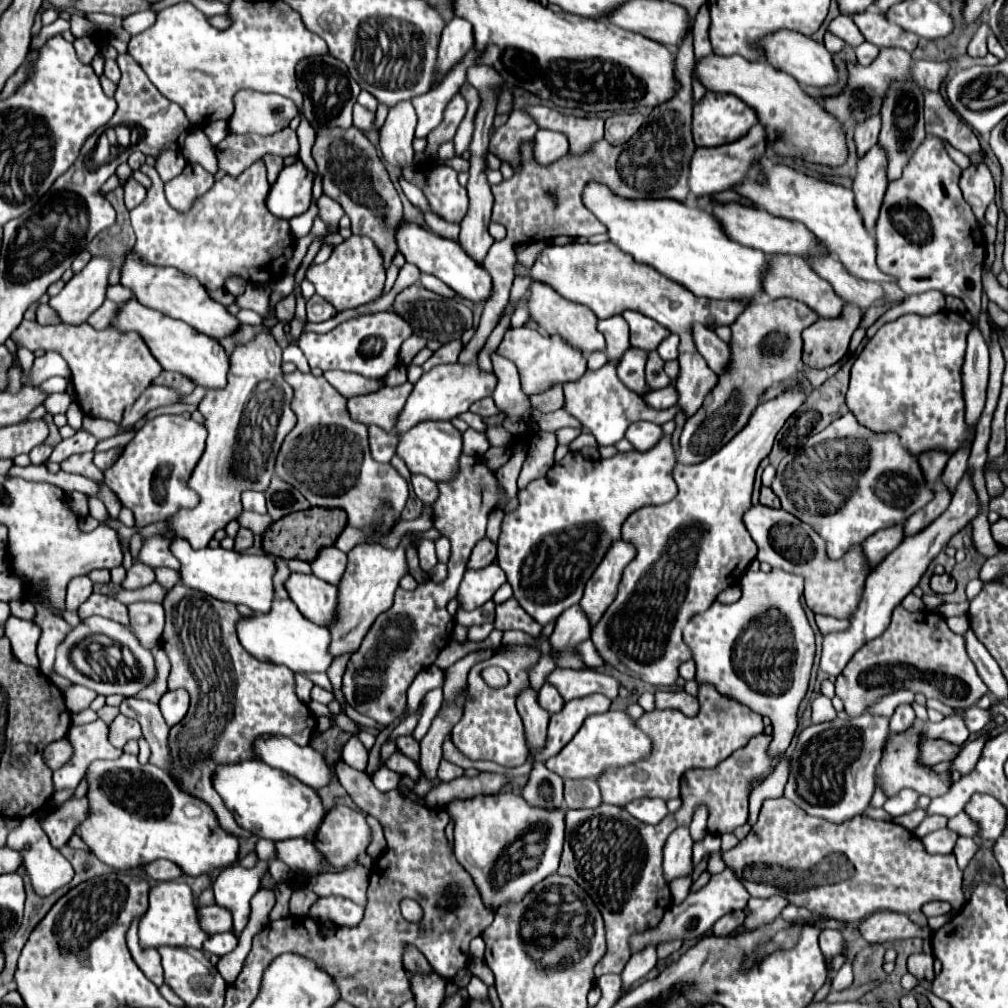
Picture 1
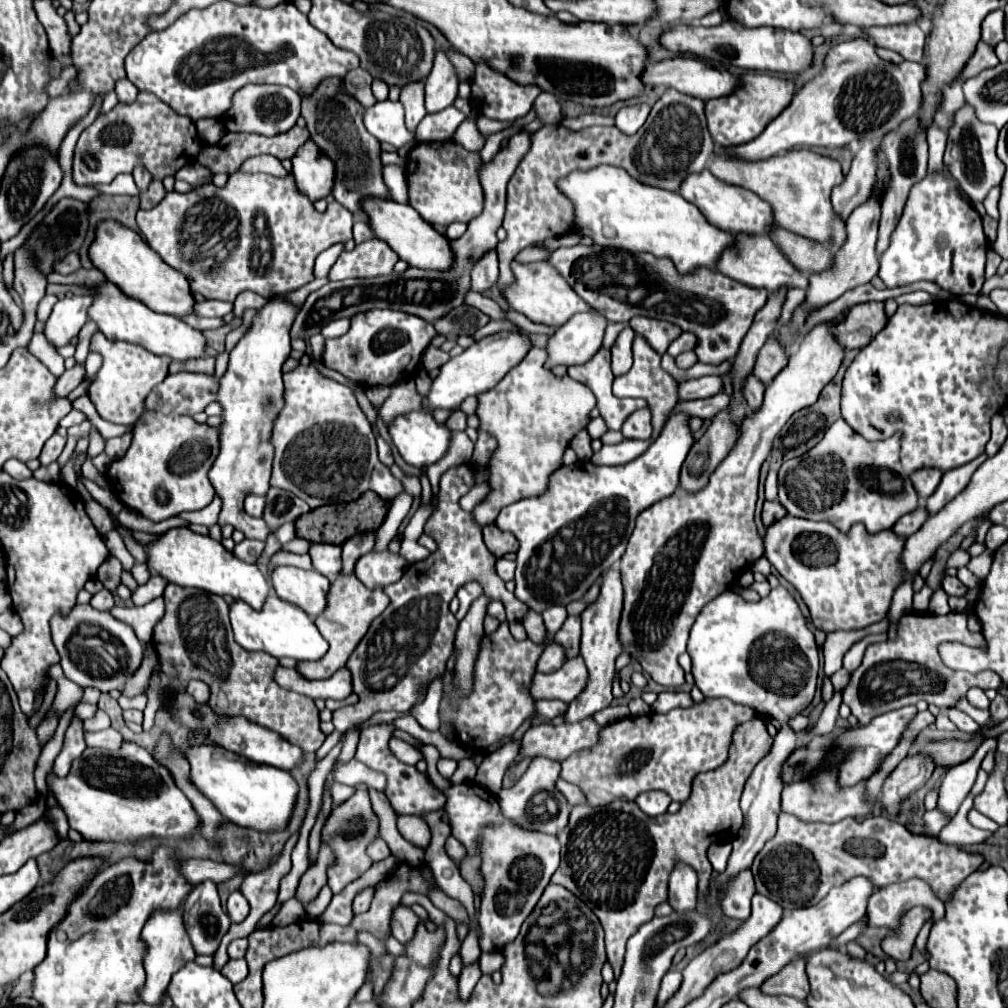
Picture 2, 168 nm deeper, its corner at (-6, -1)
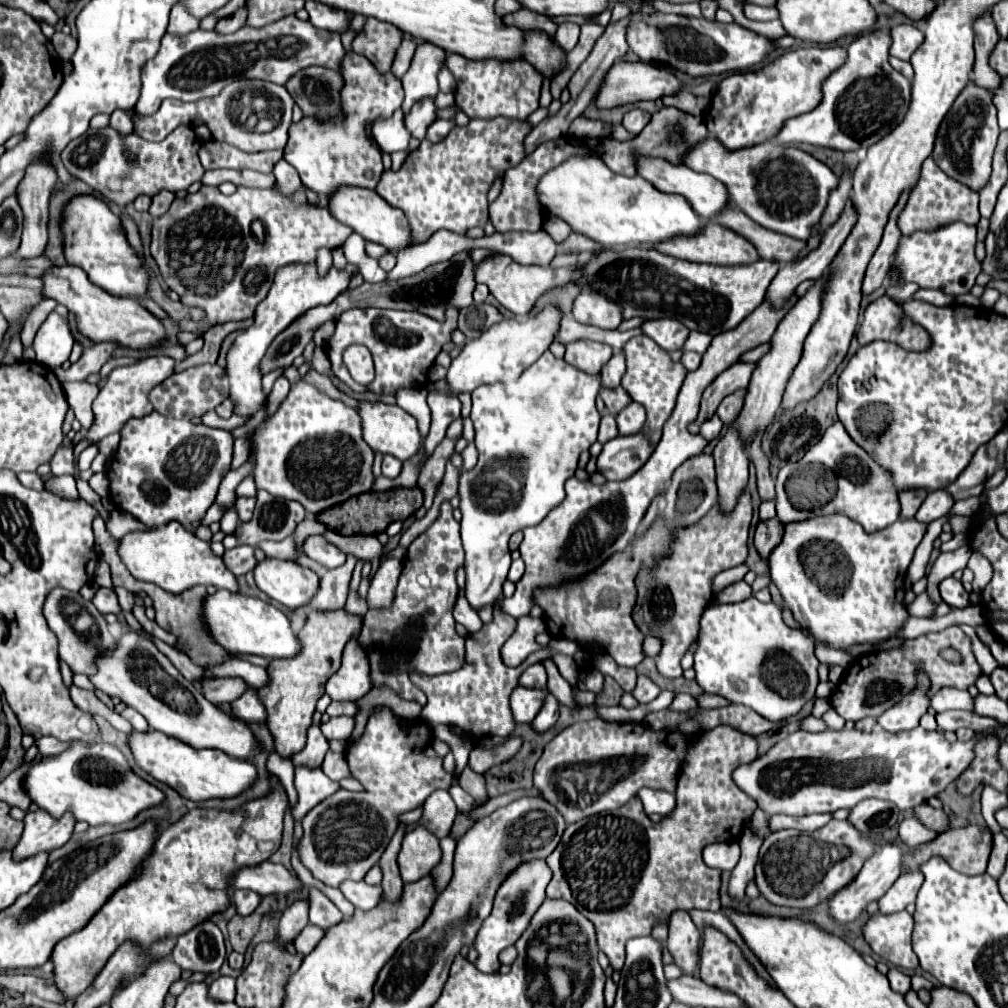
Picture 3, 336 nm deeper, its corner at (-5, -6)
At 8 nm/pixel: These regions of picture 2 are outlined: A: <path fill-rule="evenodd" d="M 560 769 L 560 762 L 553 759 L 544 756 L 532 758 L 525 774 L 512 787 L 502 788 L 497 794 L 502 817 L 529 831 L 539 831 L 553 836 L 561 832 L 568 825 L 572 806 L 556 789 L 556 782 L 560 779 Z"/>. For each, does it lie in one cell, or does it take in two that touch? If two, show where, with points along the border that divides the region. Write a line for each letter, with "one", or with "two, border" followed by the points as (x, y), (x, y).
A: one

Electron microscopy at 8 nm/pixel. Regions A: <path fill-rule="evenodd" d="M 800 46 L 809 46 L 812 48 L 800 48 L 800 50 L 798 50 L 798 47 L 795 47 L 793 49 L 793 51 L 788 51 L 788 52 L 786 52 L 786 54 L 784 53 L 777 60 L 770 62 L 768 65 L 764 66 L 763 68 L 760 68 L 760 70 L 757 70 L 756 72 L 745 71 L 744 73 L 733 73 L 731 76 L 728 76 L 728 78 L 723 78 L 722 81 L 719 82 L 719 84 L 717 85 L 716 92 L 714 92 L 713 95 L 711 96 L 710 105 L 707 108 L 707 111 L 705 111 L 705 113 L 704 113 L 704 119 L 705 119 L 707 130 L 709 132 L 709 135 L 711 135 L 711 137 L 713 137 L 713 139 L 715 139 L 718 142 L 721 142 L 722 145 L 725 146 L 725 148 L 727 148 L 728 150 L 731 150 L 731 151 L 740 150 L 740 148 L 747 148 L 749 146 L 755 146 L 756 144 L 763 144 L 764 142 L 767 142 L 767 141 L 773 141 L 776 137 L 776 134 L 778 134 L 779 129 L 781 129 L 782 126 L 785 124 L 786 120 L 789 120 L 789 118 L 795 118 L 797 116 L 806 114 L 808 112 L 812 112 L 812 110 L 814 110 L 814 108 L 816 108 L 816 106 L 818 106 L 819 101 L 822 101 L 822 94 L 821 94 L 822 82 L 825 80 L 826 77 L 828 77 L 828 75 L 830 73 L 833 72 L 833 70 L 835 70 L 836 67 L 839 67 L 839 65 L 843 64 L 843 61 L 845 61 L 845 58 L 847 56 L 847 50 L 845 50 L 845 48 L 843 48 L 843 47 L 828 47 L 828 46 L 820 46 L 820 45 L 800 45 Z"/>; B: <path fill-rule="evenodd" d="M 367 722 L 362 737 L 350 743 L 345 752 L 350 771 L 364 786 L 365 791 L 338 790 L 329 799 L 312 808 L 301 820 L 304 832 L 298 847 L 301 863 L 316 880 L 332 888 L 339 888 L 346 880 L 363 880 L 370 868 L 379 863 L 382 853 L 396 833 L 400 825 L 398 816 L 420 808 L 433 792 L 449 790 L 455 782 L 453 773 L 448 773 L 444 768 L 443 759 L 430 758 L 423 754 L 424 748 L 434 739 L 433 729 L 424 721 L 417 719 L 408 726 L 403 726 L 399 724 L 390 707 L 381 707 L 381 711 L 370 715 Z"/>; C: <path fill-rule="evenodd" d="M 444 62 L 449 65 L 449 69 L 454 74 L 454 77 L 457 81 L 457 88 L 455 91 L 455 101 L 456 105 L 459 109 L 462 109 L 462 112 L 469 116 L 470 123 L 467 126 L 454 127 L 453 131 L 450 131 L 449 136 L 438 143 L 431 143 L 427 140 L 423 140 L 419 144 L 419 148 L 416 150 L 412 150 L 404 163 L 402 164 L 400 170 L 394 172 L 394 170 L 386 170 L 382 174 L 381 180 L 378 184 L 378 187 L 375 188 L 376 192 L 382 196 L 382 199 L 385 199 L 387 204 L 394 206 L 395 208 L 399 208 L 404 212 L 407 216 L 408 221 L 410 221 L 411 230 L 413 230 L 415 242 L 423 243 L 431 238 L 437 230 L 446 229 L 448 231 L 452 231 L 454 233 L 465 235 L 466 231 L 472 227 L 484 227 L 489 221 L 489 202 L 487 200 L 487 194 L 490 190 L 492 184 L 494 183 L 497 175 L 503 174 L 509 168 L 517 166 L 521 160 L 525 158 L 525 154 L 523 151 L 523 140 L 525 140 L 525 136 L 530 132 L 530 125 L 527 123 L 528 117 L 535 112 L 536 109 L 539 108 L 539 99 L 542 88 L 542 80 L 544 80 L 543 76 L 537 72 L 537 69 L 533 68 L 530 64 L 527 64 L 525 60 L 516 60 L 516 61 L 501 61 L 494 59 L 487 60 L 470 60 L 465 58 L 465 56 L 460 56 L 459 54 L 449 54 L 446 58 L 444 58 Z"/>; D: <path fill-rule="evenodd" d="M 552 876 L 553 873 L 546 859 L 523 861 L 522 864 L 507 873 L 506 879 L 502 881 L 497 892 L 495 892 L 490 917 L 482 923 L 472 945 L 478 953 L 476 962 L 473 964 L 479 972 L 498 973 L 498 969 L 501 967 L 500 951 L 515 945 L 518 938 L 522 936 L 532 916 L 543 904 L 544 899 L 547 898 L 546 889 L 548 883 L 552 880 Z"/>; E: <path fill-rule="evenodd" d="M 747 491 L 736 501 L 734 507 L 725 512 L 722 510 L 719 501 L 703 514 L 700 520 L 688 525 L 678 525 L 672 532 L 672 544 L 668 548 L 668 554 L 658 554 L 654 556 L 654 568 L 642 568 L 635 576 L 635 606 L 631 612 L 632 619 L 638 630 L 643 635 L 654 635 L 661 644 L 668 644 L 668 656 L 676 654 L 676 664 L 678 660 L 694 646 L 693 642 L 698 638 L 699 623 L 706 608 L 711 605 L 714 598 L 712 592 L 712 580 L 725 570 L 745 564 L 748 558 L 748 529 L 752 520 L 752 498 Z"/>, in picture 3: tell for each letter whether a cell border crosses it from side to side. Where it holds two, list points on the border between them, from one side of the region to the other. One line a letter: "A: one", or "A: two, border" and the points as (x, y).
A: one
B: one
C: two, border (471, 119), (479, 118), (488, 121), (502, 117), (526, 121)
D: one
E: one

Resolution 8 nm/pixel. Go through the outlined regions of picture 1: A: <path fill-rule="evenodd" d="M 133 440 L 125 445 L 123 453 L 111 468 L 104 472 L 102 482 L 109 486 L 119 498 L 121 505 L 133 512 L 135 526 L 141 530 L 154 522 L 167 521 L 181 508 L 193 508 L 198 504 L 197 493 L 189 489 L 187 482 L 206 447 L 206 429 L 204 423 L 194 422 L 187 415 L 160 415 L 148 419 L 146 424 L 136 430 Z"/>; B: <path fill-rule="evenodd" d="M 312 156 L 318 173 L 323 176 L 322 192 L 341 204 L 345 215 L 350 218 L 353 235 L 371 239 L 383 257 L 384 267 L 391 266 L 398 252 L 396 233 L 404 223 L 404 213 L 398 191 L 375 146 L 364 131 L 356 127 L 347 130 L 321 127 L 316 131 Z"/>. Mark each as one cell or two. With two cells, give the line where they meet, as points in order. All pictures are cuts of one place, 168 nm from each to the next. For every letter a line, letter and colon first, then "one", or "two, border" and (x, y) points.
A: one
B: one

